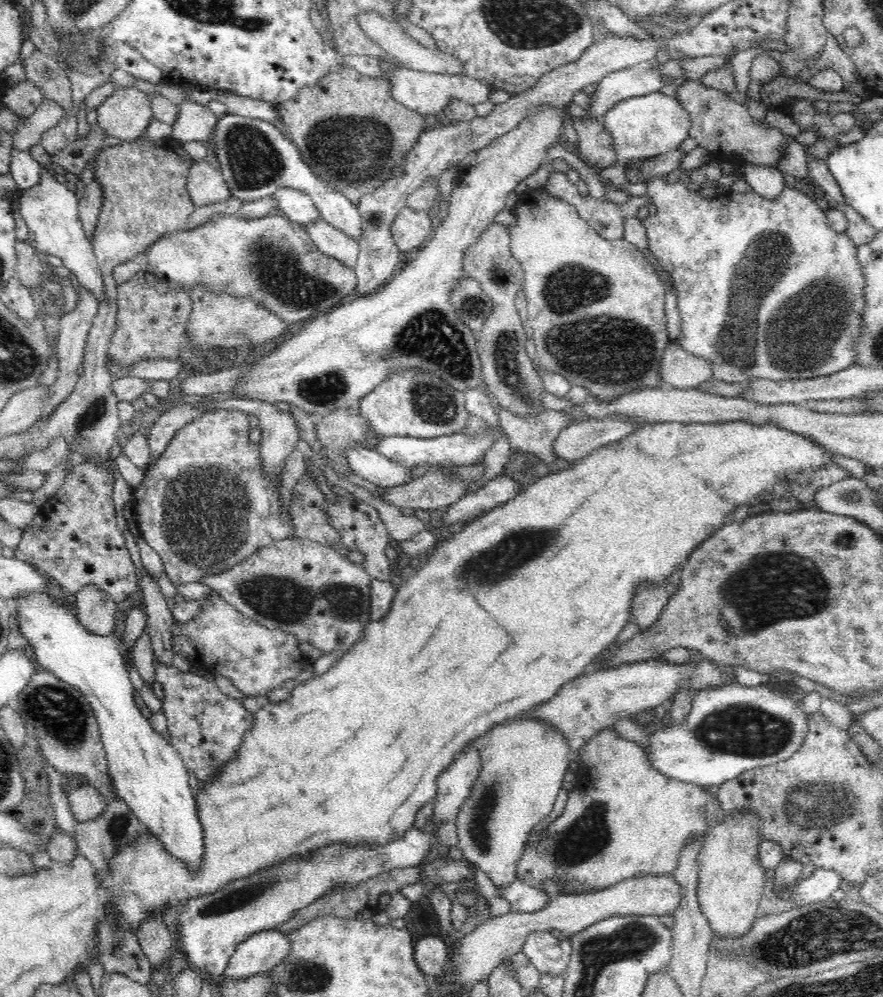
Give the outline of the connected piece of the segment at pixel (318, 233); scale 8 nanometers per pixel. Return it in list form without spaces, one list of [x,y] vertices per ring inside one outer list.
[[[320,218],[316,223],[304,227],[312,237],[314,245],[324,254],[343,262],[354,269],[358,262],[359,241]]]

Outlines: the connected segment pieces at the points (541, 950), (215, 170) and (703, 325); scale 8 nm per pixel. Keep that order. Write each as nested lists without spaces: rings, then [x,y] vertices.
[[[536,930],[528,934],[522,952],[541,974],[560,976],[571,959],[571,942],[568,938],[559,940],[551,931]]]
[[[212,159],[194,162],[190,168],[187,190],[195,208],[208,207],[232,196],[222,172]]]
[[[666,176],[647,179],[644,183],[647,184],[647,194],[650,195],[651,203],[654,204],[658,212],[656,212],[654,216],[648,215],[640,224],[644,225],[649,240],[649,249],[652,251],[652,254],[654,254],[654,258],[658,260],[659,264],[661,264],[662,268],[670,274],[672,277],[672,283],[674,283],[674,288],[676,289],[675,295],[677,296],[677,307],[681,316],[681,331],[676,343],[686,352],[689,352],[694,356],[707,358],[709,363],[712,365],[713,378],[715,380],[720,380],[728,384],[738,384],[738,382],[753,379],[768,379],[776,382],[782,380],[802,380],[807,378],[816,378],[817,376],[824,376],[827,374],[834,374],[856,364],[856,351],[853,351],[853,349],[854,346],[860,342],[860,336],[862,336],[862,330],[864,330],[864,310],[866,310],[867,283],[865,280],[864,269],[862,269],[862,265],[860,265],[860,261],[858,261],[858,255],[856,255],[858,249],[856,249],[856,245],[850,242],[850,237],[848,237],[847,234],[836,232],[828,226],[825,212],[817,206],[817,202],[814,199],[808,197],[808,195],[802,193],[802,191],[798,189],[785,188],[782,190],[782,194],[776,198],[776,201],[768,201],[765,198],[762,198],[754,190],[746,193],[726,192],[723,196],[714,196],[712,199],[708,200],[702,197],[698,192],[690,191],[690,189],[680,181],[675,184],[668,183]]]

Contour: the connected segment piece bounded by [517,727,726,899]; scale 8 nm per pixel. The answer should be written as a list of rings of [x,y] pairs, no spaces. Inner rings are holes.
[[[610,727],[602,729],[598,734],[590,738],[590,740],[582,746],[581,750],[578,750],[576,756],[577,763],[575,769],[577,772],[580,772],[580,786],[576,786],[576,789],[572,788],[570,792],[568,792],[568,799],[563,813],[557,817],[556,820],[548,824],[547,828],[541,832],[541,839],[537,842],[537,845],[536,843],[528,843],[525,846],[519,863],[517,864],[517,880],[530,881],[532,885],[543,890],[551,899],[561,895],[571,895],[570,892],[574,892],[574,890],[586,893],[588,893],[588,890],[599,891],[609,886],[614,886],[614,884],[618,884],[618,882],[634,877],[642,878],[642,876],[648,874],[671,874],[676,870],[682,847],[692,839],[698,839],[698,841],[702,842],[703,836],[706,834],[709,827],[716,826],[726,817],[726,812],[720,806],[719,799],[712,797],[710,793],[705,791],[706,787],[680,782],[655,770],[651,766],[647,754],[638,743],[622,738],[620,734],[616,734]]]

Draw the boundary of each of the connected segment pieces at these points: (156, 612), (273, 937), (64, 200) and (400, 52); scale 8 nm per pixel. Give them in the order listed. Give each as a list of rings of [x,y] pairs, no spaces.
[[[145,570],[145,576],[141,578],[141,588],[142,598],[145,600],[146,630],[150,630],[154,662],[170,666],[175,655],[171,631],[176,621],[166,605],[167,598],[160,590],[157,580],[151,578],[147,570]]]
[[[278,929],[262,930],[244,939],[234,950],[224,970],[224,976],[245,979],[266,973],[282,962],[290,952],[290,939]]]
[[[42,165],[42,168],[40,183],[17,194],[20,200],[18,208],[29,230],[27,241],[38,252],[61,258],[63,265],[71,270],[72,276],[76,277],[86,291],[92,293],[98,301],[104,300],[105,283],[102,271],[98,268],[93,244],[86,239],[84,233],[79,216],[79,198],[65,184],[55,180],[54,175],[58,171],[55,165]]]
[[[366,11],[364,14],[360,13],[358,16],[359,25],[366,31],[367,35],[372,37],[376,44],[383,48],[387,56],[391,56],[394,60],[404,67],[412,70],[427,72],[432,74],[447,74],[447,75],[460,75],[461,62],[451,54],[442,52],[440,49],[430,49],[422,45],[418,40],[410,37],[402,26],[394,21],[382,17],[376,11]]]

